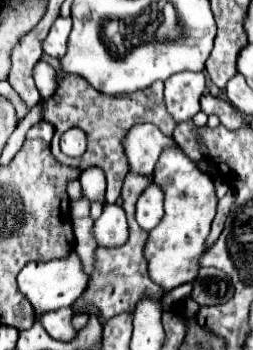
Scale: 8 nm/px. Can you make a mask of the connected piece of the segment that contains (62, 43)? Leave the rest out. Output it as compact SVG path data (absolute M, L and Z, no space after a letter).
M59 16L49 30L49 36L43 40L43 52L53 58L63 58L67 52L69 32L71 32L71 18Z

